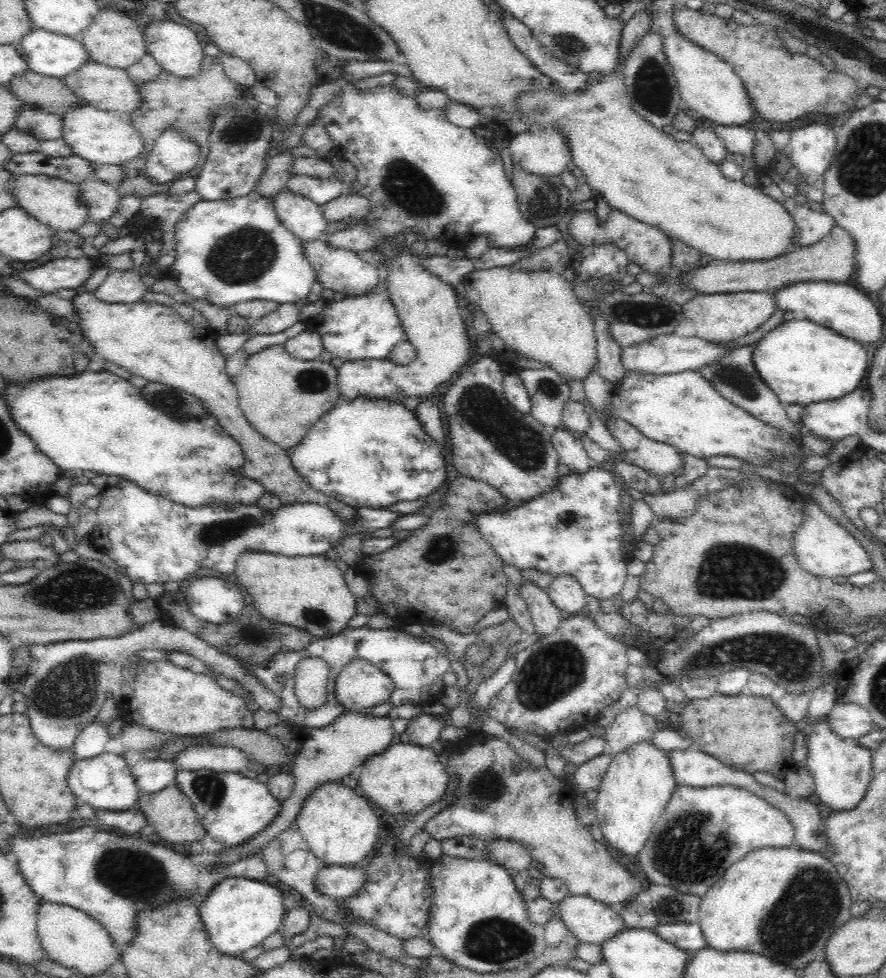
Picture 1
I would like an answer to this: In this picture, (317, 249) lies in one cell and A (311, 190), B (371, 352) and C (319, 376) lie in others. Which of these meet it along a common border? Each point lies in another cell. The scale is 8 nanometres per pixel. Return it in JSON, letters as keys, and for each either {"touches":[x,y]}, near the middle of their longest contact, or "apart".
{"A":"apart","B":{"touches":[364,294]},"C":"apart"}

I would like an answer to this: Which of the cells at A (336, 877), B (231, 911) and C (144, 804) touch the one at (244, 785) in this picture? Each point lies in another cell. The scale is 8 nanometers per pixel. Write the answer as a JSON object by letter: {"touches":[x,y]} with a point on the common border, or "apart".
{"A":"apart","B":"apart","C":{"touches":[192,806]}}

